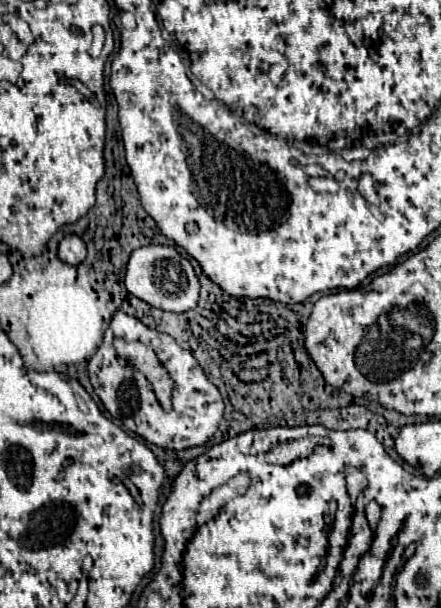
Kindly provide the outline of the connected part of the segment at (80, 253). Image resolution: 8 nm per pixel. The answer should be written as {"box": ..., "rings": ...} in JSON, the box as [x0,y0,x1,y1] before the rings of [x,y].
{"box":[58,235,86,265],"rings":[[[66,235],[58,245],[58,259],[68,265],[78,265],[86,257],[86,245],[78,235]]]}

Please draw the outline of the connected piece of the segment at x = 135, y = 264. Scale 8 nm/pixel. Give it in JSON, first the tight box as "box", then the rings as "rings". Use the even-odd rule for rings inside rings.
{"box":[126,245,200,313],"rings":[[[146,245],[146,247],[132,251],[132,255],[130,255],[130,261],[126,265],[126,289],[134,297],[146,301],[152,307],[182,313],[182,311],[196,307],[200,283],[198,283],[198,277],[194,273],[190,261],[180,257],[180,253],[174,247]],[[174,269],[180,271],[178,277],[174,275]]]}

